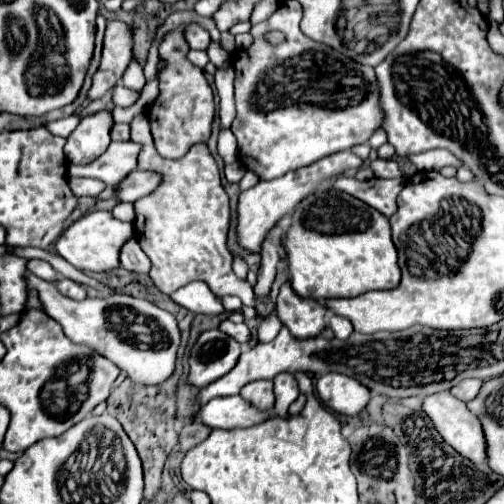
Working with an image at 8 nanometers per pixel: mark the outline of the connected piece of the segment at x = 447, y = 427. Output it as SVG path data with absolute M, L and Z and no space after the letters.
M441 391L425 395L421 409L433 421L433 427L441 437L457 449L457 453L469 457L473 463L485 461L485 437L481 423L473 413L469 413L463 401L453 397L449 391Z

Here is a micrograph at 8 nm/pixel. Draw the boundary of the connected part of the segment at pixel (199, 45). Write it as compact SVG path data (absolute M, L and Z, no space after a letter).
M187 25L185 27L185 39L189 41L191 49L207 49L211 37L201 25Z

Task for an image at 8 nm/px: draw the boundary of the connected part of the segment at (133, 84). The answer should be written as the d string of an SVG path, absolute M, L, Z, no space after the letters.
M133 57L133 61L129 63L125 75L123 75L123 85L129 87L129 89L135 89L135 91L141 91L143 85L145 85L145 77L143 77L143 67L141 63Z

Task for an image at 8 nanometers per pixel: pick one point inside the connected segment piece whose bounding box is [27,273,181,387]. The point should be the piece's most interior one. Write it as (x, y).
(142, 339)

